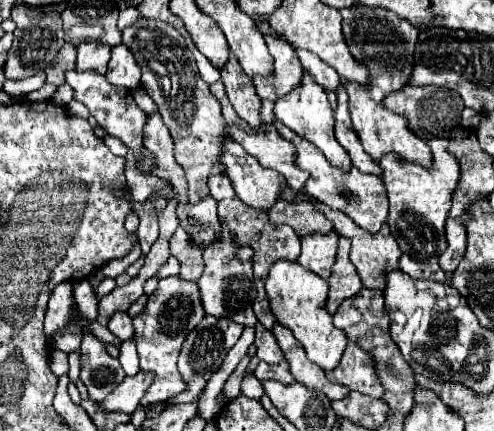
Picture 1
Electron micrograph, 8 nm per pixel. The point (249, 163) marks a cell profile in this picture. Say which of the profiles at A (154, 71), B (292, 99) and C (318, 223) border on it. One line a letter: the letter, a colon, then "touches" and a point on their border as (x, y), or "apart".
A: touches (221, 153)
B: apart
C: touches (274, 204)

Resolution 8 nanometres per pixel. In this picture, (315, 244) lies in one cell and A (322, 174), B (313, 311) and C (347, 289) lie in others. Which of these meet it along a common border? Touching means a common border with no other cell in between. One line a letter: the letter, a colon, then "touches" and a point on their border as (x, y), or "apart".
A: apart
B: touches (311, 271)
C: touches (335, 258)

